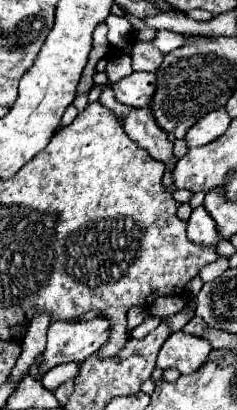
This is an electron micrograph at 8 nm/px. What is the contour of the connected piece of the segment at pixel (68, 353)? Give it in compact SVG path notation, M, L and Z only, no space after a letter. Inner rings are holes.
M101 316L89 322L51 322L39 374L47 374L63 362L83 362L105 344L107 336L109 322Z

